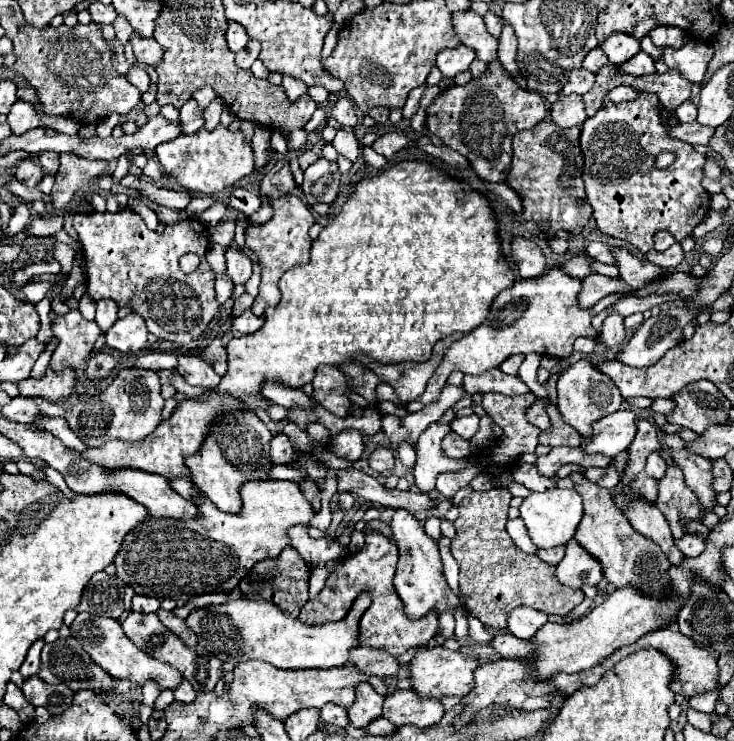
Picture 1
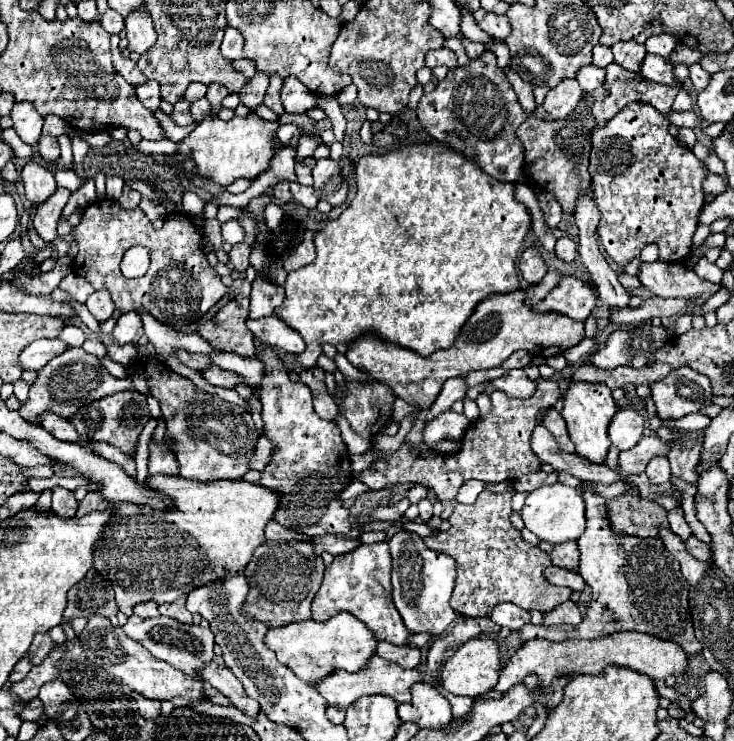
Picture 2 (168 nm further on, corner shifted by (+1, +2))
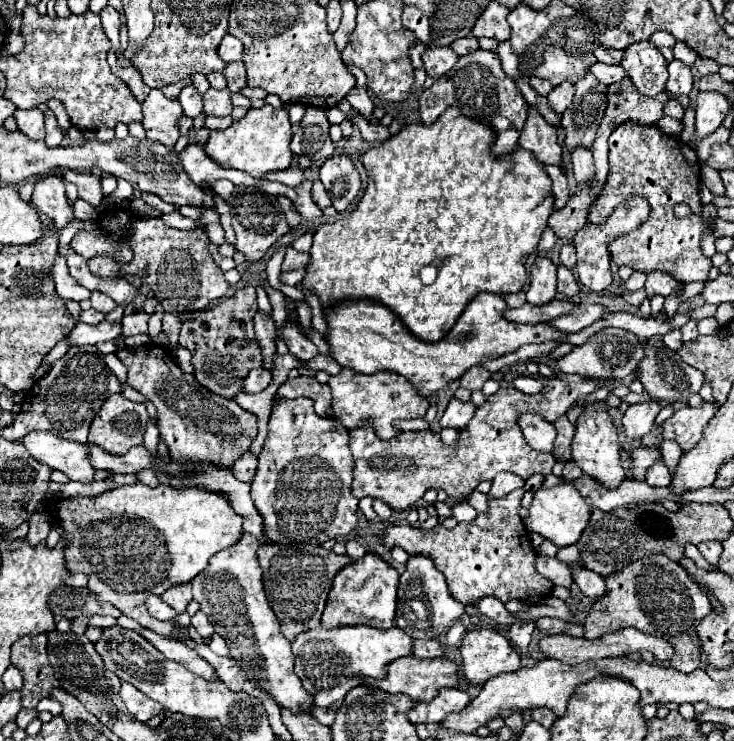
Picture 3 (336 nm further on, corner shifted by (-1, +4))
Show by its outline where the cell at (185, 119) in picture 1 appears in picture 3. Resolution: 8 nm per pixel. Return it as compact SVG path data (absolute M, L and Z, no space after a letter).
M209 88L203 96L203 112L207 116L229 116L233 110L233 104L231 104L231 92L225 88L225 90L215 90L215 88Z

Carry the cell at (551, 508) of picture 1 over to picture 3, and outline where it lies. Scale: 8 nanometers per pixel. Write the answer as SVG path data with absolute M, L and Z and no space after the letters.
M563 482L553 488L539 488L535 492L533 504L529 508L527 526L529 526L529 530L541 534L543 538L551 540L555 546L561 548L561 546L575 544L579 540L581 532L585 530L585 526L589 522L589 516L591 516L591 508L585 504L585 500L577 492L577 488L569 482Z

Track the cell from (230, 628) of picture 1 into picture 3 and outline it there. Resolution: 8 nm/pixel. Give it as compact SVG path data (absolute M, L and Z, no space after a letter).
M319 626L301 632L291 642L291 648L297 658L297 676L301 676L303 684L313 692L313 696L317 696L317 706L329 708L331 704L341 702L363 676L385 676L385 664L395 658L409 656L411 644L413 640L397 626L389 630L379 630L373 626L337 626L325 630Z

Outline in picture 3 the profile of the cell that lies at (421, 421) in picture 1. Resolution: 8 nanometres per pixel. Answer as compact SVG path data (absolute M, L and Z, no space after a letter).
M477 366L477 368L469 368L469 372L465 372L461 378L459 378L459 384L463 388L469 388L471 392L475 390L481 390L485 380L489 380L489 372L483 368L483 366Z

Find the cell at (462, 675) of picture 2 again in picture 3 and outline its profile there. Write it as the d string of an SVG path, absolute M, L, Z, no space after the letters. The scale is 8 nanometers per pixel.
M491 628L469 630L459 652L463 678L475 686L483 686L489 678L515 672L521 666L521 656L511 648L509 640Z

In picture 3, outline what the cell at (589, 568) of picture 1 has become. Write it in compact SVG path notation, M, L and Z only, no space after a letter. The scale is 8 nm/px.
M539 554L537 562L535 562L535 568L537 568L539 574L543 574L545 578L549 578L557 586L569 588L573 584L569 568L565 568L565 564L561 564L557 558L547 558L547 556Z

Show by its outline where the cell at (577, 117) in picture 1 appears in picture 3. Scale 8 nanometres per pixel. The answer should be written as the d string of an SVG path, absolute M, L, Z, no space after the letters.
M563 82L547 94L547 102L557 114L563 114L567 106L573 102L573 96L575 96L575 86L571 82Z

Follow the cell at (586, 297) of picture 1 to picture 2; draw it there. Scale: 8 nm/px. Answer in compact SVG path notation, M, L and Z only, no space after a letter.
M565 276L539 304L533 306L533 310L541 314L557 312L573 320L585 322L589 318L589 310L593 310L595 304L597 296L593 286L583 284L575 276Z

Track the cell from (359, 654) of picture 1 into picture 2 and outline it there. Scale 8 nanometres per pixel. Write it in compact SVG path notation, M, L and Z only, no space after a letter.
M379 642L377 646L377 656L397 662L401 668L415 668L421 662L421 650L415 646L395 646L395 644L387 644L387 642Z

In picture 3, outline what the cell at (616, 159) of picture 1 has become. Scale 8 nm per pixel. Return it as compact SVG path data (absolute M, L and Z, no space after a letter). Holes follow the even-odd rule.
M639 122L619 124L609 138L609 174L603 194L589 212L589 222L605 224L607 218L619 204L633 198L645 198L651 206L649 220L641 228L617 236L609 244L611 258L617 266L625 264L633 270L663 270L673 274L679 282L705 282L711 268L711 260L701 254L699 240L703 236L703 222L699 218L701 210L701 166L695 150L685 144L679 136L665 134L659 126L645 126ZM685 202L693 214L689 218L675 218L673 206Z

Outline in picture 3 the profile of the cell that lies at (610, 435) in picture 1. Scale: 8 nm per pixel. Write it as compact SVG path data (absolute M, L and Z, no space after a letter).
M657 400L631 404L627 408L627 412L623 414L623 432L625 432L625 436L629 440L643 438L651 430L659 410L661 410L661 404Z

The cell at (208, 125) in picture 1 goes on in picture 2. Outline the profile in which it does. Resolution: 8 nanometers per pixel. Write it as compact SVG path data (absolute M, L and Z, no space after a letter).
M211 82L211 84L209 84L207 100L211 102L211 106L213 106L213 114L215 114L215 116L217 116L217 112L219 112L219 104L221 104L221 100L223 100L227 94L229 94L229 90L227 90L223 84L217 84L217 82Z

